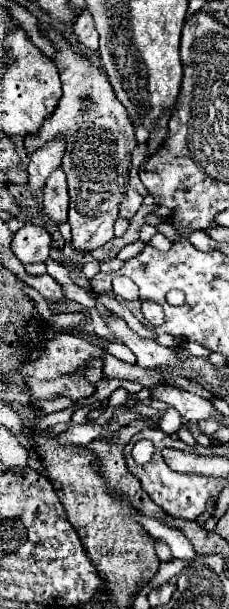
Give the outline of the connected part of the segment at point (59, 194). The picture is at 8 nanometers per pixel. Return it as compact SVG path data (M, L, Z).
M58 168L46 182L44 200L42 200L44 216L54 224L60 226L66 222L68 214L68 190L66 190L66 176Z

